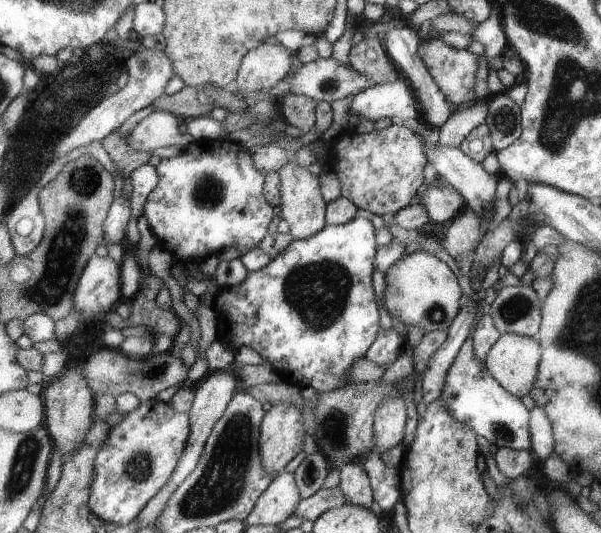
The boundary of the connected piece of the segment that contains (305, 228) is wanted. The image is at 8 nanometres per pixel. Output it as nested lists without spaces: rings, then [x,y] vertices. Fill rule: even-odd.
[[[294,160],[279,169],[281,177],[281,217],[290,226],[290,233],[296,240],[305,240],[315,236],[327,227],[327,205],[320,191],[320,177],[310,173],[307,167],[301,167]]]

